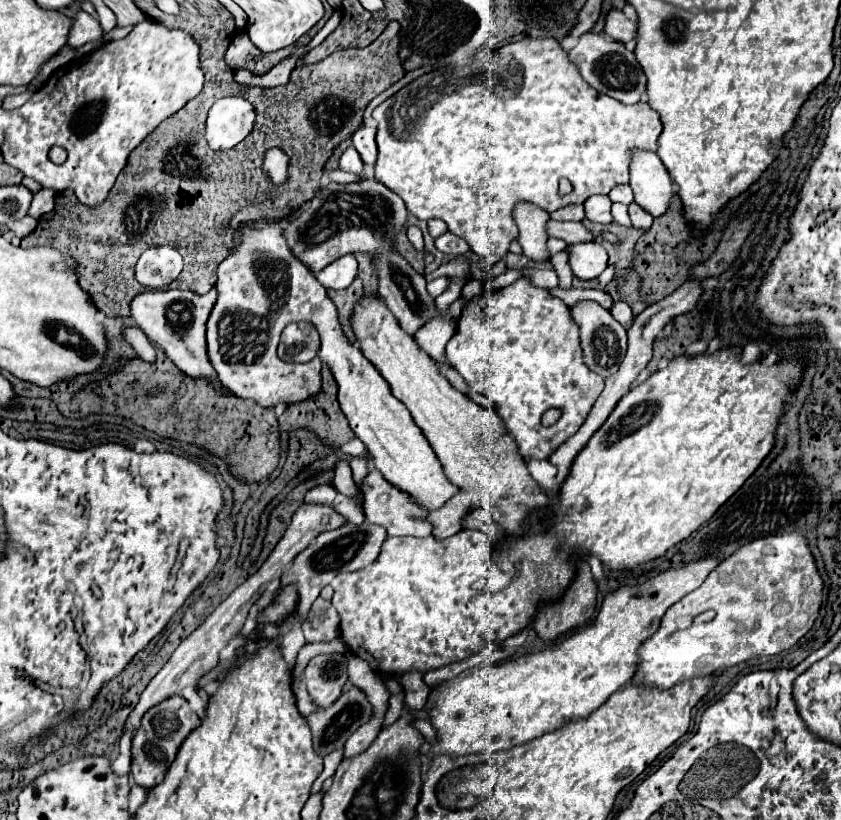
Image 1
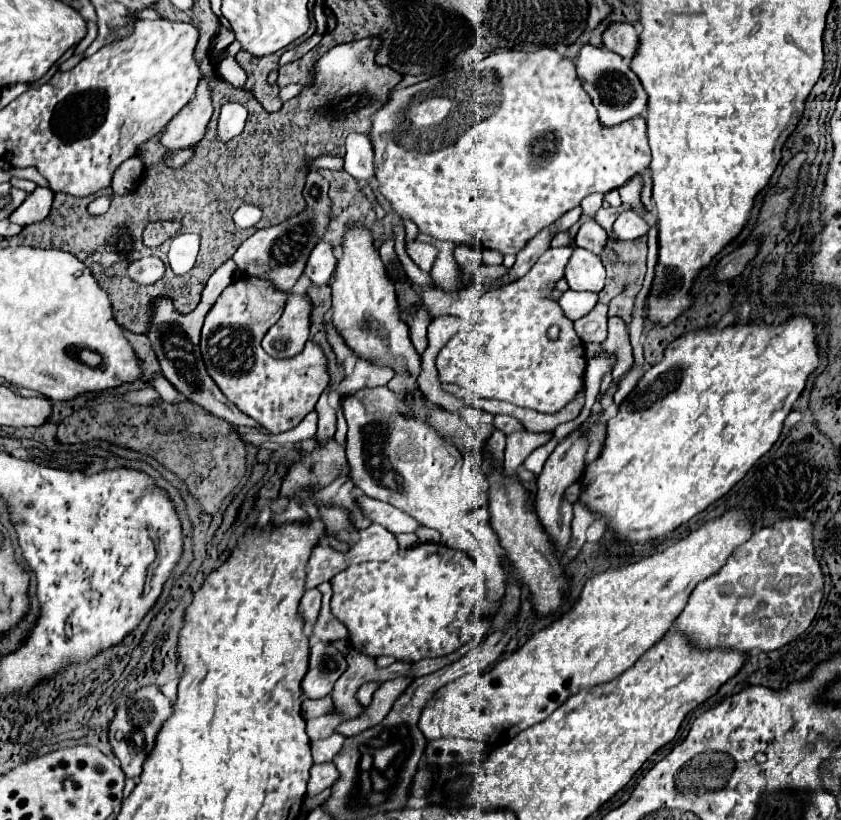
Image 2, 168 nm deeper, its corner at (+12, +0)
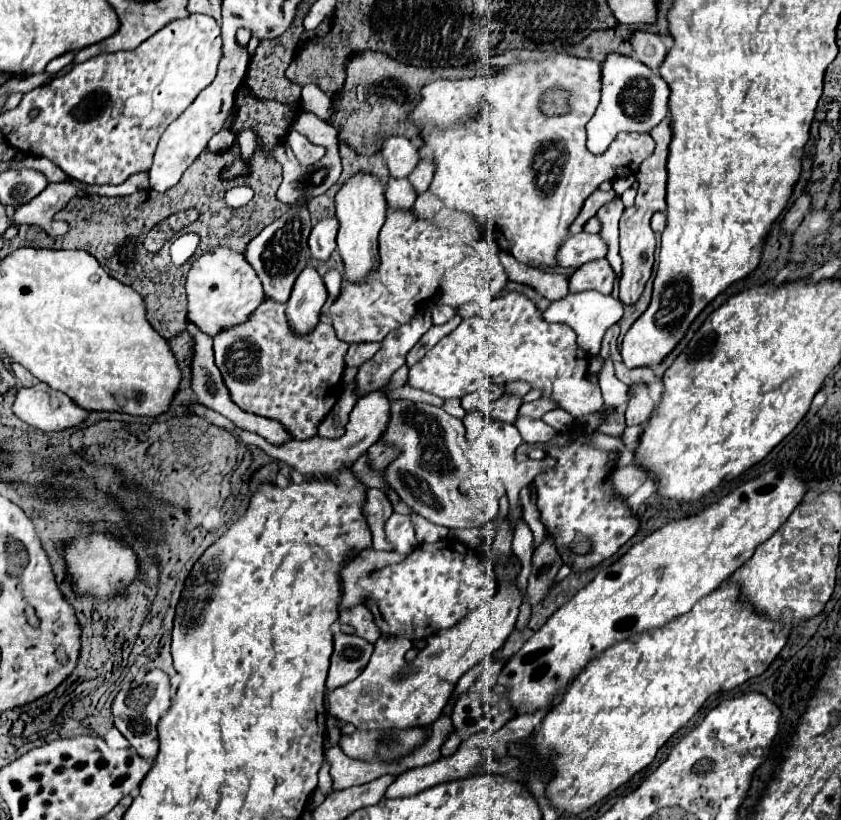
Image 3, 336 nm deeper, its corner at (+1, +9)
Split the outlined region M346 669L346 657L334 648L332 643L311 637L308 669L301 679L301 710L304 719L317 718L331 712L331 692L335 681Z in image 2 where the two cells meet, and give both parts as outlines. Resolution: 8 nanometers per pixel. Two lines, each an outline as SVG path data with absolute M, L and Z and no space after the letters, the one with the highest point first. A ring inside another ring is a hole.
M311 637L308 669L301 679L302 697L319 699L331 695L335 681L346 669L346 657L332 643Z
M331 695L319 699L303 698L301 707L302 715L306 720L317 718L326 714L326 712L331 712L332 705Z

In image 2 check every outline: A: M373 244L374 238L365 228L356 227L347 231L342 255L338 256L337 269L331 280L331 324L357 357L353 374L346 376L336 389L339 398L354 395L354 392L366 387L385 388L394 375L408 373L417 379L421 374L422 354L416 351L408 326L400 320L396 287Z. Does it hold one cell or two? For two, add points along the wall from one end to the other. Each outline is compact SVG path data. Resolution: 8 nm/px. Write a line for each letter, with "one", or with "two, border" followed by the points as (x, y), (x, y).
A: two, border (357, 359), (362, 358), (378, 365), (388, 365), (394, 374)

